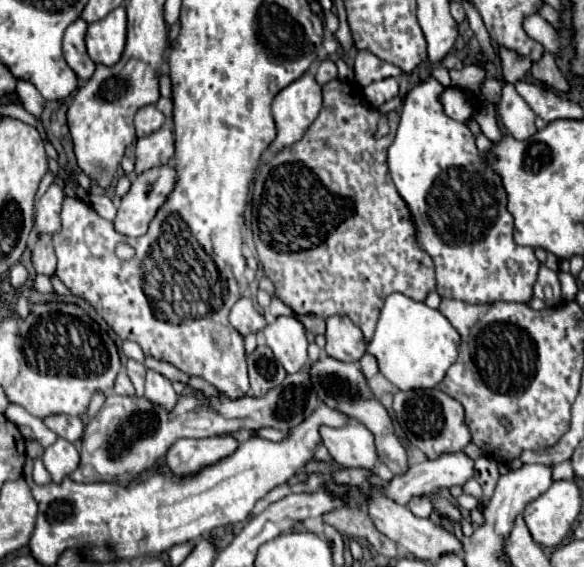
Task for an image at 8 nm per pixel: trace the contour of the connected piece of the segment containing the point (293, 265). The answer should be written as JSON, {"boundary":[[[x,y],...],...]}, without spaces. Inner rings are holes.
{"boundary":[[[339,79],[329,81],[323,85],[323,109],[317,115],[317,119],[311,123],[311,127],[305,131],[303,139],[293,143],[293,147],[285,147],[281,149],[269,163],[261,165],[259,171],[255,173],[255,181],[253,181],[253,239],[255,239],[255,247],[257,247],[257,255],[259,261],[263,265],[265,275],[273,281],[275,285],[275,293],[277,297],[291,307],[297,315],[317,315],[321,319],[327,319],[331,315],[347,315],[361,331],[365,337],[365,343],[371,341],[373,331],[375,331],[375,323],[379,317],[379,311],[383,307],[383,301],[387,295],[391,293],[403,293],[407,297],[411,297],[413,301],[425,301],[425,297],[435,291],[435,269],[433,269],[433,261],[429,259],[429,255],[419,247],[417,243],[417,229],[413,227],[413,217],[409,215],[409,207],[407,203],[401,199],[401,195],[397,193],[389,169],[387,169],[387,149],[395,137],[397,131],[397,123],[399,123],[399,115],[395,111],[391,111],[389,115],[389,133],[385,137],[375,137],[377,131],[377,121],[379,121],[379,111],[371,109],[367,105],[361,103],[361,93],[355,87],[349,87],[349,83],[343,83]]]}

